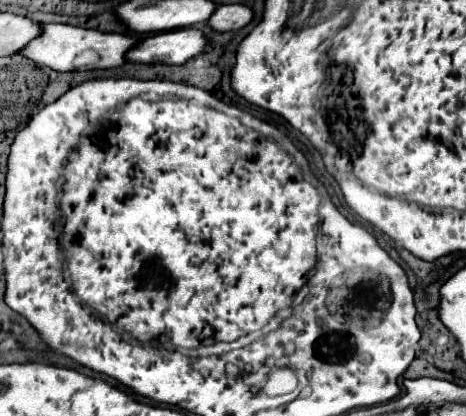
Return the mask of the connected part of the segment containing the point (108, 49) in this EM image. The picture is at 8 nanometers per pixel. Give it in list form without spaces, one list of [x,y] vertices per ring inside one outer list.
[[[44,23],[40,25],[38,39],[32,39],[18,51],[18,55],[32,59],[38,65],[46,65],[54,71],[86,71],[86,69],[110,69],[124,65],[128,47],[136,45],[138,39],[120,33],[102,33],[98,29],[84,29],[66,23]]]

